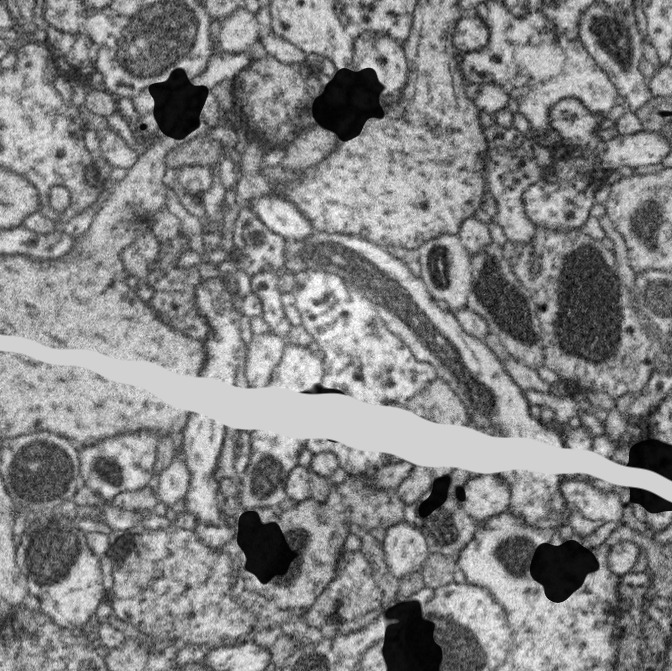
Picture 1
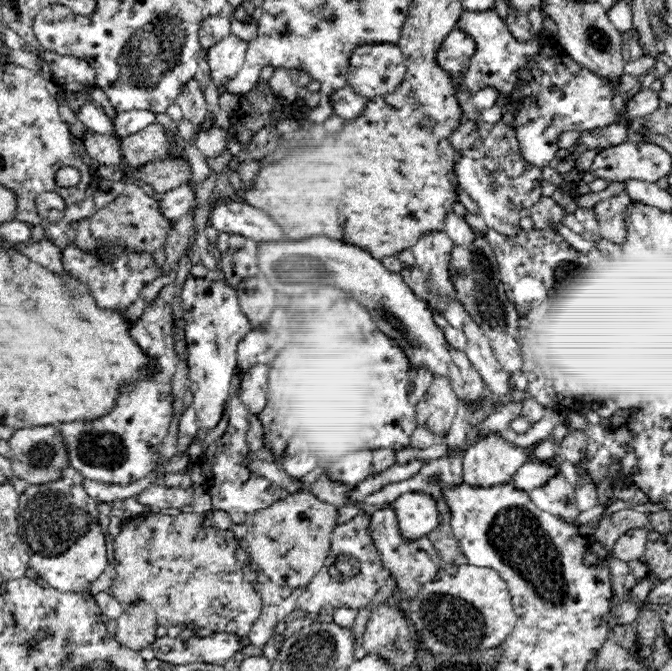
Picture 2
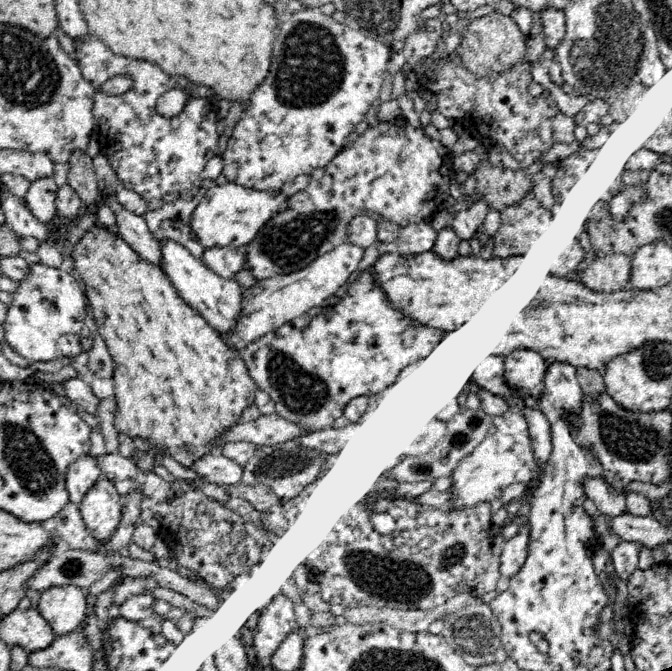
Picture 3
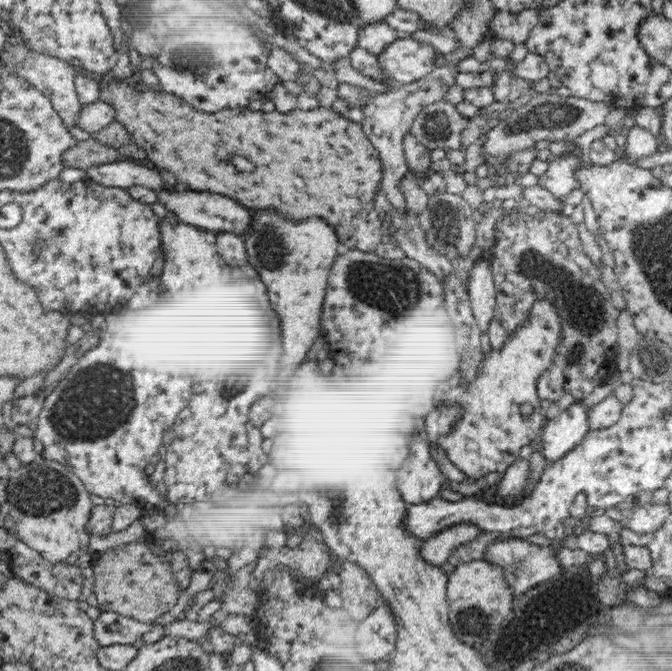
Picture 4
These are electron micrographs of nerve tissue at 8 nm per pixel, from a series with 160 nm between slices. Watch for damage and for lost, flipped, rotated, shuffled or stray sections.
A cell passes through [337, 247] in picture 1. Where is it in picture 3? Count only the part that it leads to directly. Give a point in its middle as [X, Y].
[219, 301]

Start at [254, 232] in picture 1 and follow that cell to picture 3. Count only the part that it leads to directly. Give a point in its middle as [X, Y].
[173, 221]

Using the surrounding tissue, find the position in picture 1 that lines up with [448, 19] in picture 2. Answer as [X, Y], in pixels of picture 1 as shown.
[450, 9]

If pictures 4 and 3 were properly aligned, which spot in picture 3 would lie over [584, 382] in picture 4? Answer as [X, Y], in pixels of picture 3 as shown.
[474, 559]

